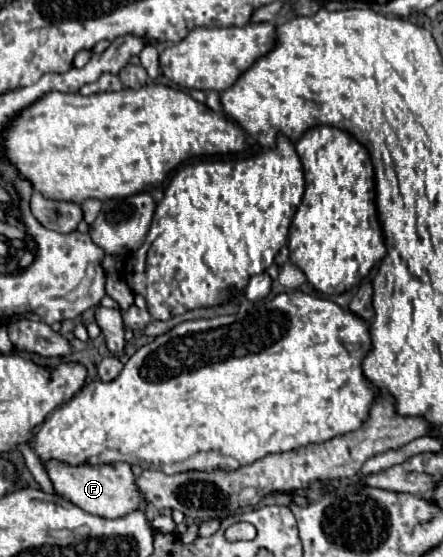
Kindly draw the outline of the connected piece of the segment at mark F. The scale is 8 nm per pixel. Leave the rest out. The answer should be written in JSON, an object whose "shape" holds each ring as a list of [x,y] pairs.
{"shape":[[[48,462],[46,472],[60,496],[102,518],[122,518],[134,510],[140,510],[146,500],[136,484],[132,468],[124,462],[114,466],[62,466],[60,462]]]}

